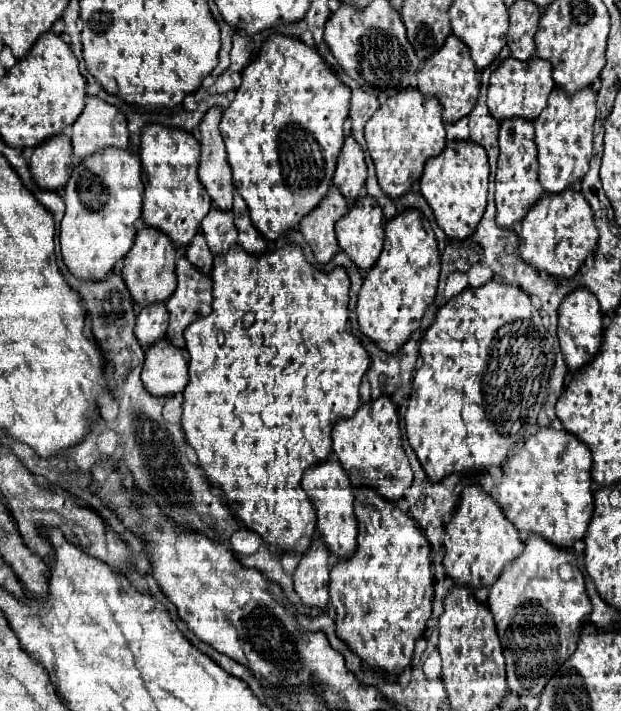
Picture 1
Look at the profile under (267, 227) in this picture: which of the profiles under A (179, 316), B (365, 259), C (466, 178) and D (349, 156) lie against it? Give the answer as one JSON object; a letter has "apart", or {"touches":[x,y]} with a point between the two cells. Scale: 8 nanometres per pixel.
{"A":"apart","B":"apart","C":"apart","D":{"touches":[336,161]}}

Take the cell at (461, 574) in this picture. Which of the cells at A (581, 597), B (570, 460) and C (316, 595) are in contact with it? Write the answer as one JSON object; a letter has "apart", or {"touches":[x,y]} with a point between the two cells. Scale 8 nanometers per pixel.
{"A":{"touches":[511,562]},"B":{"touches":[505,516]},"C":"apart"}

